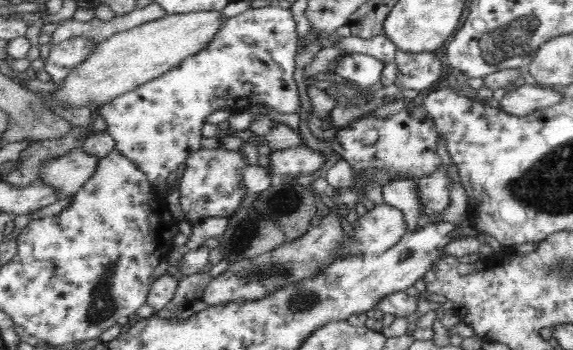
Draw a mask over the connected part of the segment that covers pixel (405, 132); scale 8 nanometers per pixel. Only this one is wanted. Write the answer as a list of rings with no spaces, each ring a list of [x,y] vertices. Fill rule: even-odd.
[[[416,103],[410,104],[399,113],[386,119],[376,118],[373,113],[366,113],[347,127],[338,131],[337,137],[331,142],[331,147],[342,156],[353,169],[355,175],[372,175],[376,171],[397,173],[399,177],[409,177],[417,180],[436,173],[441,161],[436,147],[438,147],[438,132],[434,122],[430,120],[426,110]],[[375,129],[380,135],[374,145],[364,145],[364,133]]]

